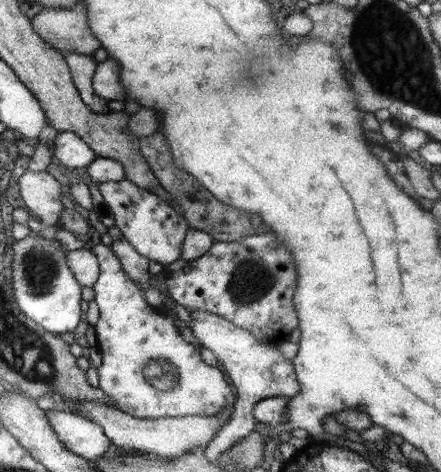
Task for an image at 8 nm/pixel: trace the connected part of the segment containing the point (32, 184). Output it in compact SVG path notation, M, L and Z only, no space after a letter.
M27 169L19 177L20 195L25 207L42 225L59 225L62 204L60 183L47 171L38 172Z

